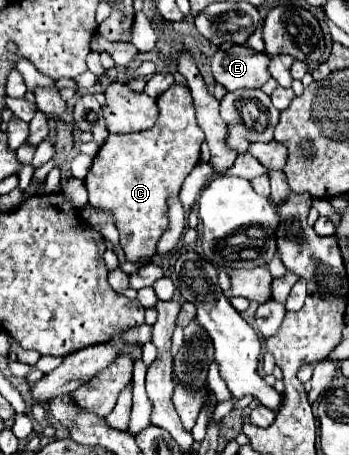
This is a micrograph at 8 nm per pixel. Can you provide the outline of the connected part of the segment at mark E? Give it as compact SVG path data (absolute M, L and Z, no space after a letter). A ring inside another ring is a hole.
M247 45L223 47L211 59L211 73L227 91L257 89L269 79L269 57L255 53Z

